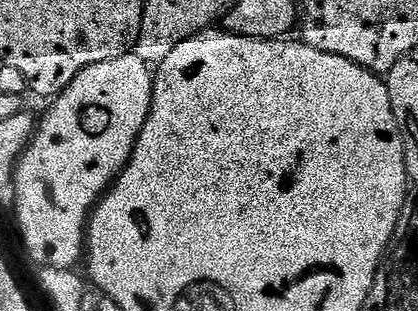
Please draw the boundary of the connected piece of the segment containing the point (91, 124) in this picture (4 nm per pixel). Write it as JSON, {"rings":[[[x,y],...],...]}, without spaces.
{"rings":[[[130,51],[117,60],[86,66],[86,70],[79,72],[74,82],[49,103],[52,105],[48,113],[39,117],[32,141],[25,148],[28,160],[20,174],[23,234],[28,236],[28,243],[37,251],[38,258],[56,263],[57,268],[66,267],[71,260],[82,260],[86,252],[88,217],[132,158],[136,140],[152,109],[153,79],[150,65],[142,62],[135,51]]]}

